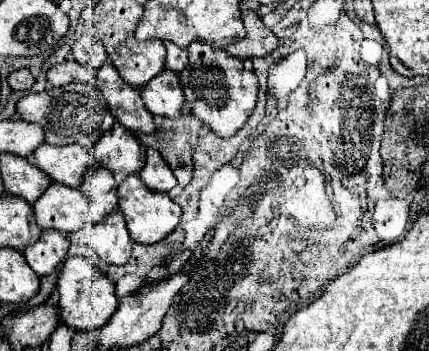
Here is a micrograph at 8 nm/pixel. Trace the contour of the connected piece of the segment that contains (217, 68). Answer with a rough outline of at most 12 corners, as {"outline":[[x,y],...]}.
{"outline":[[190,43],[180,81],[190,111],[234,135],[256,105],[242,59]]}

